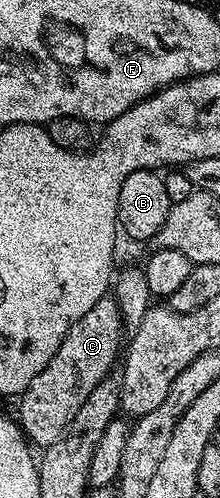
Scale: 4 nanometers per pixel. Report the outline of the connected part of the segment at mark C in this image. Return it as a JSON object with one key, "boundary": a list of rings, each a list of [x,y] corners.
{"boundary":[[[105,295],[71,330],[67,330],[67,338],[55,350],[55,358],[39,375],[27,390],[21,393],[19,403],[21,403],[21,418],[19,425],[28,439],[30,445],[44,450],[51,446],[69,427],[71,418],[75,418],[75,413],[79,411],[79,406],[87,402],[87,394],[103,382],[114,371],[113,363],[118,363],[123,352],[123,325],[121,322],[121,311],[117,301],[112,295]]]}

